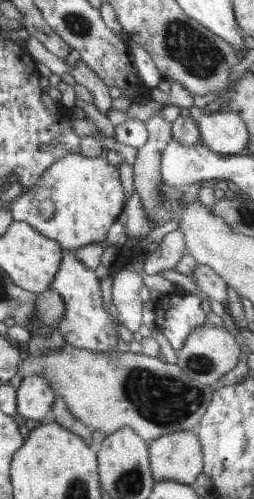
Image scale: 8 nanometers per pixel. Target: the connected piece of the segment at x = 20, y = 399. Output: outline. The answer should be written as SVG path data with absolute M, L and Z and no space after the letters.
M42 376L24 377L17 392L17 412L24 418L41 421L50 412L56 392Z

